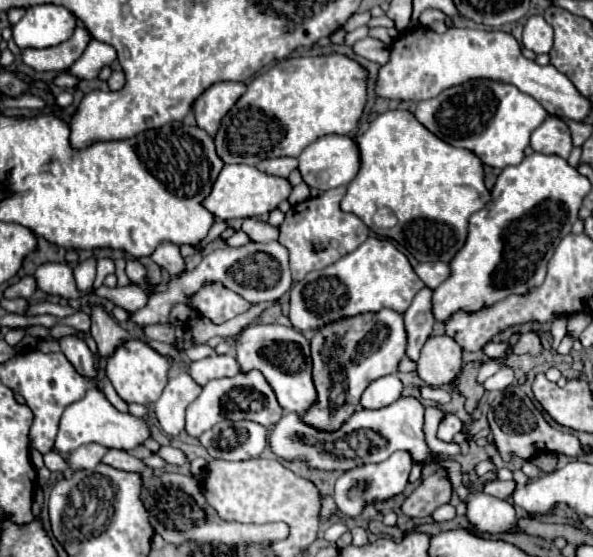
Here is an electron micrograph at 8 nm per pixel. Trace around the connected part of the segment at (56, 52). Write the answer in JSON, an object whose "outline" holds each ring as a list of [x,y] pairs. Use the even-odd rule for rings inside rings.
{"outline":[[[76,27],[74,35],[56,47],[24,49],[22,61],[36,71],[64,71],[84,53],[90,39],[92,37],[84,27]]]}

